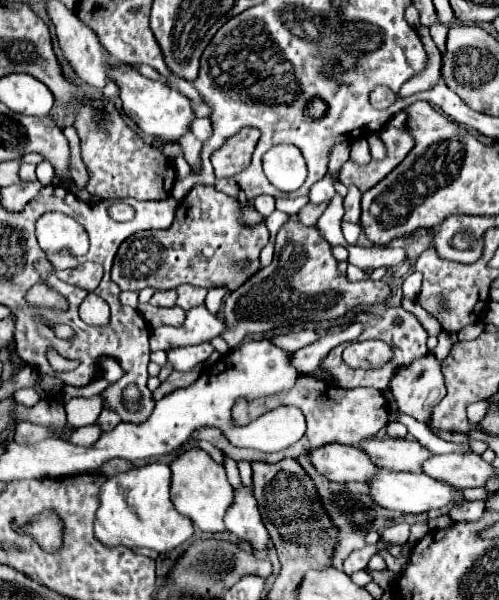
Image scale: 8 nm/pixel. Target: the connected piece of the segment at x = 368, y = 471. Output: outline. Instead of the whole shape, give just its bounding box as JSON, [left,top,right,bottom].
[309,444,377,482]

